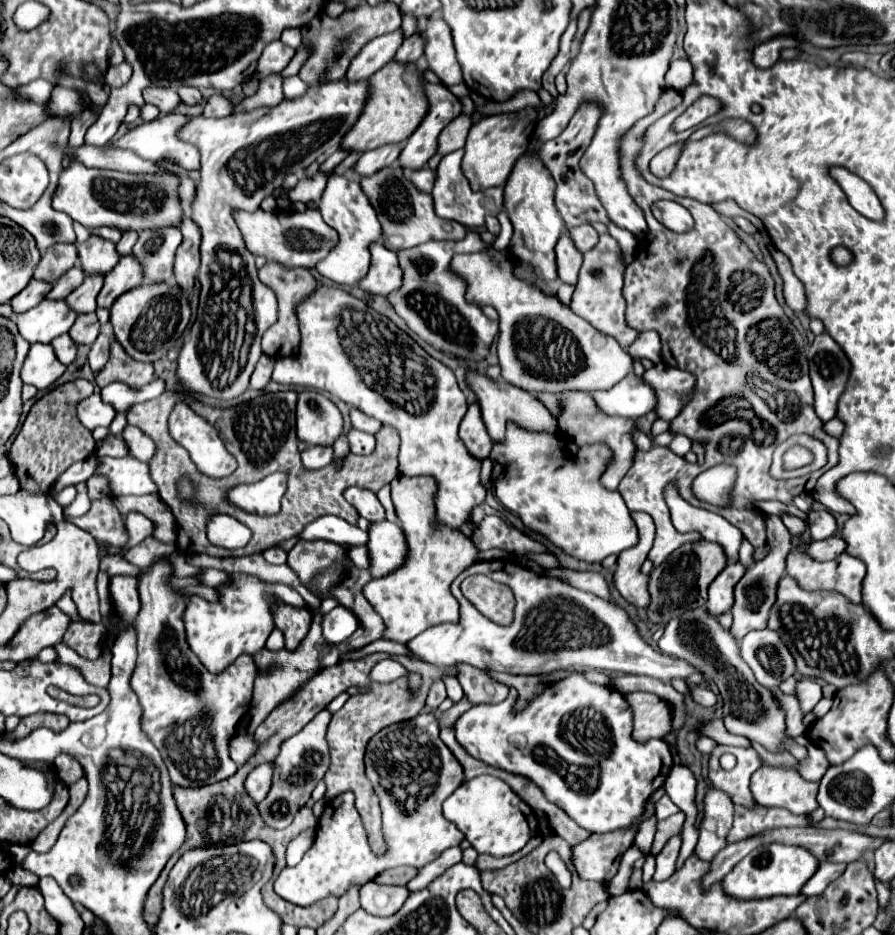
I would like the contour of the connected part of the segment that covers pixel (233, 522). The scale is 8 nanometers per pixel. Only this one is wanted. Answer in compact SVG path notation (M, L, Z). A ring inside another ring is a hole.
M222 512L210 516L210 542L220 548L242 548L252 538L252 530L240 520Z

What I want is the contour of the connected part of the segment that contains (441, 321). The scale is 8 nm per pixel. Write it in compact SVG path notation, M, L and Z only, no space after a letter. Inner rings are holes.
M468 230L466 238L460 242L426 242L414 248L406 248L398 252L398 262L402 268L402 286L390 292L386 298L392 304L394 312L408 324L412 332L416 332L424 342L434 346L444 354L452 354L456 358L482 362L490 352L490 344L498 334L498 322L484 316L482 308L474 302L466 300L468 284L466 280L452 272L450 262L456 254L484 252L488 244L480 238L478 232Z

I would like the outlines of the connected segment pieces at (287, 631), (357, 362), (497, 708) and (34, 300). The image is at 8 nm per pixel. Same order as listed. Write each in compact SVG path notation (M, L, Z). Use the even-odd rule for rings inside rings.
M280 604L274 612L274 624L284 632L286 650L294 652L302 642L302 634L308 634L312 626L312 612L308 608Z
M320 284L296 306L296 318L300 322L298 352L276 360L272 380L280 384L326 390L344 400L348 406L362 410L382 424L394 426L402 438L398 452L398 472L402 476L432 476L438 486L434 494L434 524L460 530L460 526L468 520L472 508L484 502L486 488L480 480L480 460L468 454L464 442L460 442L458 436L458 424L468 408L468 402L464 392L458 388L452 370L432 358L424 348L420 348L392 320L378 314L366 302L354 298L342 288Z
M572 674L566 680L546 686L522 710L514 710L516 700L518 692L510 688L508 698L500 704L472 706L456 720L458 742L482 762L534 780L546 798L564 808L582 828L590 832L612 832L630 826L636 814L644 812L644 802L664 786L672 770L670 748L658 738L644 744L632 740L632 708L618 690L592 684L580 674Z
M32 280L20 294L16 294L16 298L12 298L10 306L14 308L16 314L26 312L26 310L34 308L40 300L44 300L46 294L52 290L52 286L54 286L54 284L44 282L44 280Z

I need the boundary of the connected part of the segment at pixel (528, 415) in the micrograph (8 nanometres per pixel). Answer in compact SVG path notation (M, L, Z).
M476 372L468 374L468 384L470 384L470 388L474 390L474 394L478 398L482 418L484 418L488 434L494 442L504 442L508 422L512 422L512 424L516 424L524 430L532 430L532 432L544 432L544 434L550 434L550 436L560 434L554 416L530 392L524 392L516 386L510 386L508 382L492 382L488 376L480 376Z

